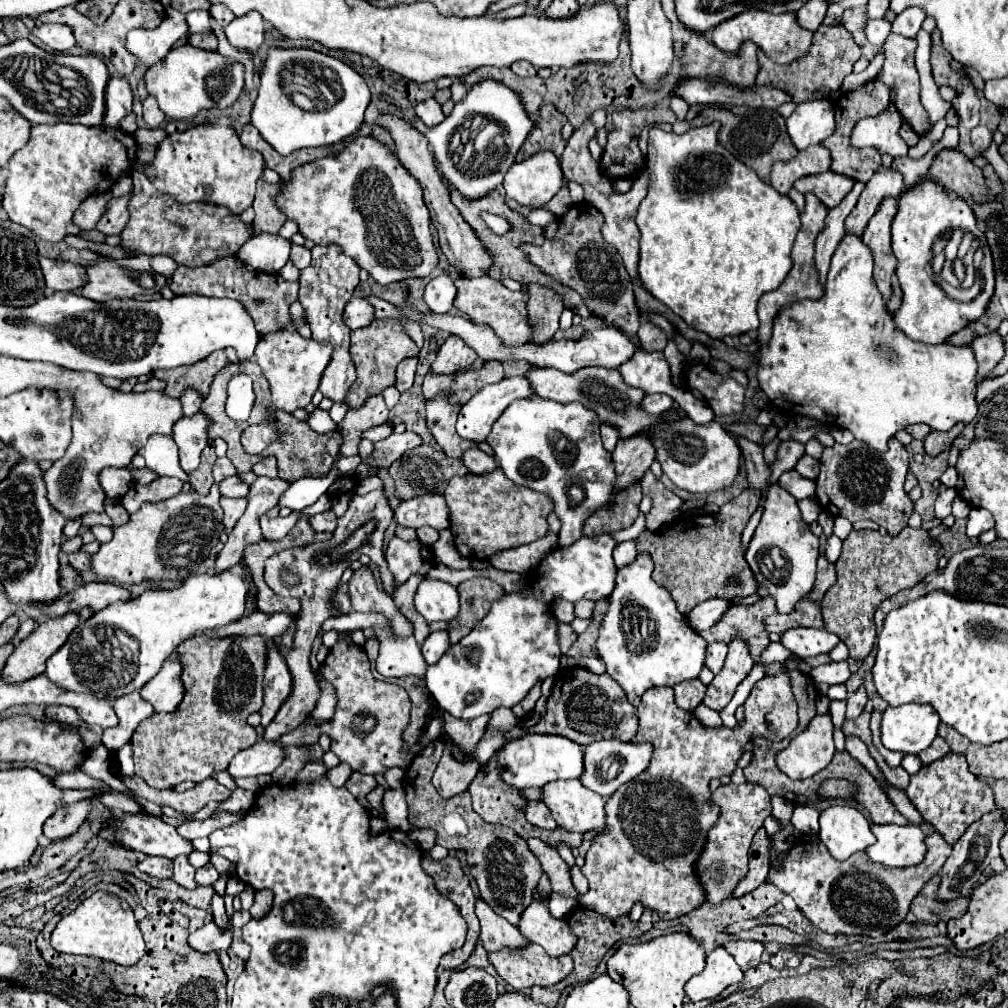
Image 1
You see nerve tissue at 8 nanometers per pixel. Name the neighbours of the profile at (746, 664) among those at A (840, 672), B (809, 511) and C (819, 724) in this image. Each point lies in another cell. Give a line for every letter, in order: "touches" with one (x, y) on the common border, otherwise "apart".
A: apart
B: apart
C: apart

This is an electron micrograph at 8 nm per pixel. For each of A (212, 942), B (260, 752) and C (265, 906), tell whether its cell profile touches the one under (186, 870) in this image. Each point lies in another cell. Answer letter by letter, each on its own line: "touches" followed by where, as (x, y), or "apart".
A: apart
B: apart
C: apart

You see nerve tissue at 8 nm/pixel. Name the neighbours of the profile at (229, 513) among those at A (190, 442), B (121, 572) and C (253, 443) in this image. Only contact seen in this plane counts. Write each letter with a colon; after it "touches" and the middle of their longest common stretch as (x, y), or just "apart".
A: apart
B: touches (222, 513)
C: apart

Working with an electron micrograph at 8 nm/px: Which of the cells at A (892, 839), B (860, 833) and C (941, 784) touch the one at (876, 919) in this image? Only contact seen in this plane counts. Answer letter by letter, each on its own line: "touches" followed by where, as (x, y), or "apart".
A: touches (899, 867)
B: touches (834, 856)
C: touches (943, 837)

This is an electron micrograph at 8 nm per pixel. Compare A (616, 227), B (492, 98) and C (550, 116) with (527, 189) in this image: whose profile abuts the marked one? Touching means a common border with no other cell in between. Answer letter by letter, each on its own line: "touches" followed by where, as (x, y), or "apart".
A: touches (561, 169)
B: touches (506, 172)
C: touches (539, 151)

